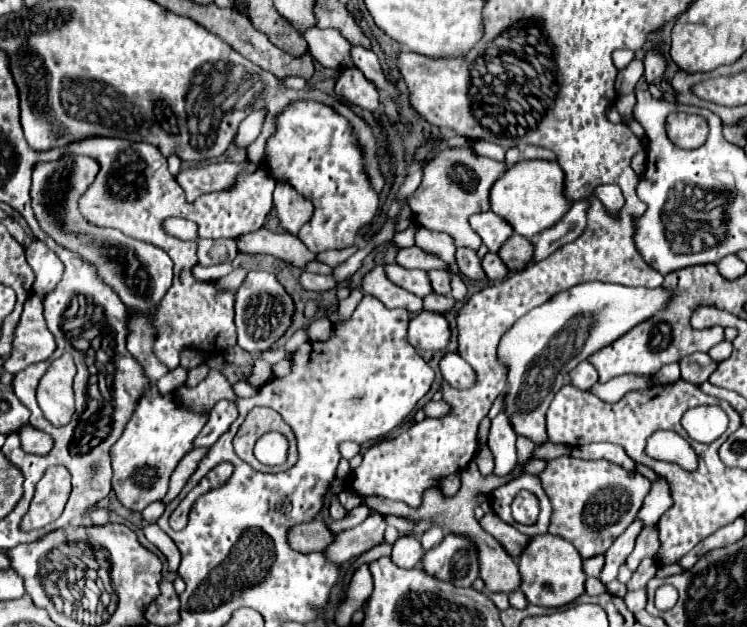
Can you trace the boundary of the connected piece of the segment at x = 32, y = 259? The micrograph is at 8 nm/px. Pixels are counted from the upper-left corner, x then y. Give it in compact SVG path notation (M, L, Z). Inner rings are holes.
M33 240L27 248L27 262L35 272L33 294L43 300L59 284L63 276L63 264L57 254L47 248L41 240Z

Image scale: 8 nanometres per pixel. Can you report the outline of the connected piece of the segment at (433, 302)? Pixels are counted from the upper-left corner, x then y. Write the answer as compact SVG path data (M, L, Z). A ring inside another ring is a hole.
M432 292L423 298L423 309L439 313L448 312L454 306L455 300Z

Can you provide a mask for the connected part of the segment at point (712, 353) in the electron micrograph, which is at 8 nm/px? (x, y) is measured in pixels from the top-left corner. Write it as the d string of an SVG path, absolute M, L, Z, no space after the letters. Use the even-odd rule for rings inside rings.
M723 340L723 342L719 342L717 346L713 346L711 350L709 350L709 356L718 364L723 360L727 359L731 355L731 342L727 342L727 340Z

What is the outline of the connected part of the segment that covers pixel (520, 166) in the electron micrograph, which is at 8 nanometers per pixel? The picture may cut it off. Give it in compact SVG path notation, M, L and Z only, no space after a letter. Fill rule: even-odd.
M521 160L507 168L507 172L493 184L489 202L491 210L513 224L513 230L525 238L553 226L571 208L563 196L563 172L557 162L549 160Z

